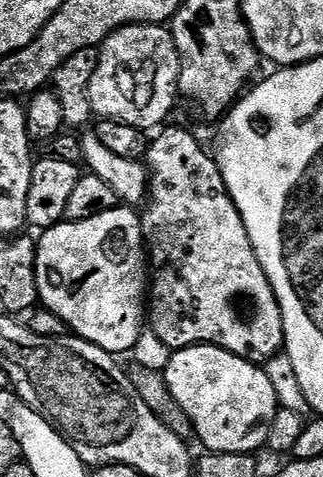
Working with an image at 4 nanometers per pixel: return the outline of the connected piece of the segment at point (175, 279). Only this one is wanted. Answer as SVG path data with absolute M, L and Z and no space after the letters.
M165 126L159 132L156 140L149 142L146 147L146 166L150 172L148 176L148 193L146 202L142 207L140 215L140 228L144 234L144 245L146 248L146 259L150 264L150 282L146 292L146 323L147 326L167 345L169 352L180 351L184 347L207 345L209 347L221 347L238 357L248 359L251 363L260 365L272 359L273 356L281 354L284 345L284 326L282 325L282 313L276 300L274 289L254 253L254 245L246 233L246 225L230 197L230 193L224 184L224 178L220 172L215 158L200 148L200 143L188 131L180 127Z

